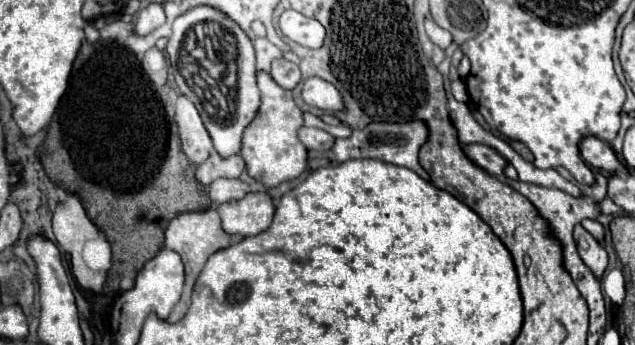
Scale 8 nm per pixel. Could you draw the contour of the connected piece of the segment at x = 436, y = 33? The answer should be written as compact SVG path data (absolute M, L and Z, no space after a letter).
M426 18L426 34L430 36L430 40L440 46L442 50L446 50L452 44L452 34L444 28L440 28L432 18Z

